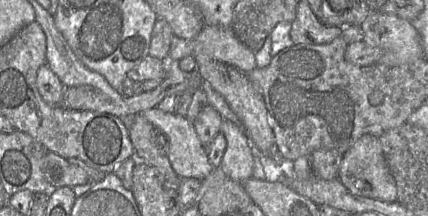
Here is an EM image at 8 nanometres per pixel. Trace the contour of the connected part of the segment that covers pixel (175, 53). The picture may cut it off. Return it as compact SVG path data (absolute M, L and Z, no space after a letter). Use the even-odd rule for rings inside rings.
M205 25L193 39L176 38L168 53L168 62L176 63L186 56L208 56L247 73L256 67L255 53L235 35L232 27Z

